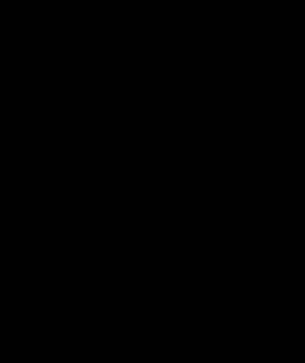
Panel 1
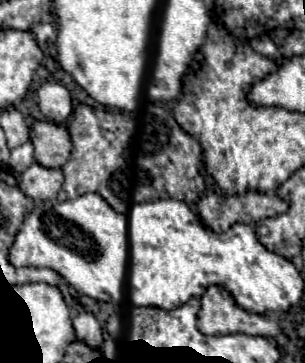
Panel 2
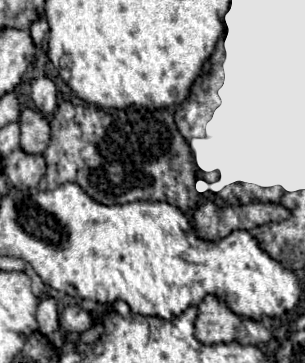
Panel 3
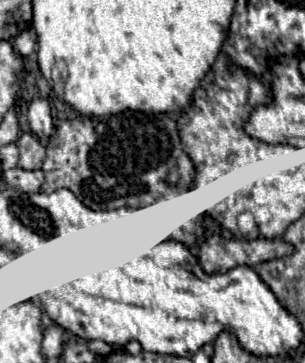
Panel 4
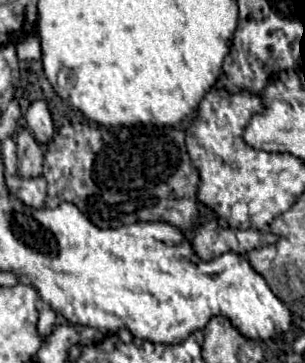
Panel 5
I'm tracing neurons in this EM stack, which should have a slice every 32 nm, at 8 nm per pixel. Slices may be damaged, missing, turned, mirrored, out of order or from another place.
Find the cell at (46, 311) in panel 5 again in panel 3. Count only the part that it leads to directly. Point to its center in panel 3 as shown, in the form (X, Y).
(48, 320)

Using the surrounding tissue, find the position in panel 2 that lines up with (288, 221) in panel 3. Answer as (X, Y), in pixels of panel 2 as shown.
(283, 216)

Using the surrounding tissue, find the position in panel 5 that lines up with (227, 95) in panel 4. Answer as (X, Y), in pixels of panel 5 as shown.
(230, 106)

